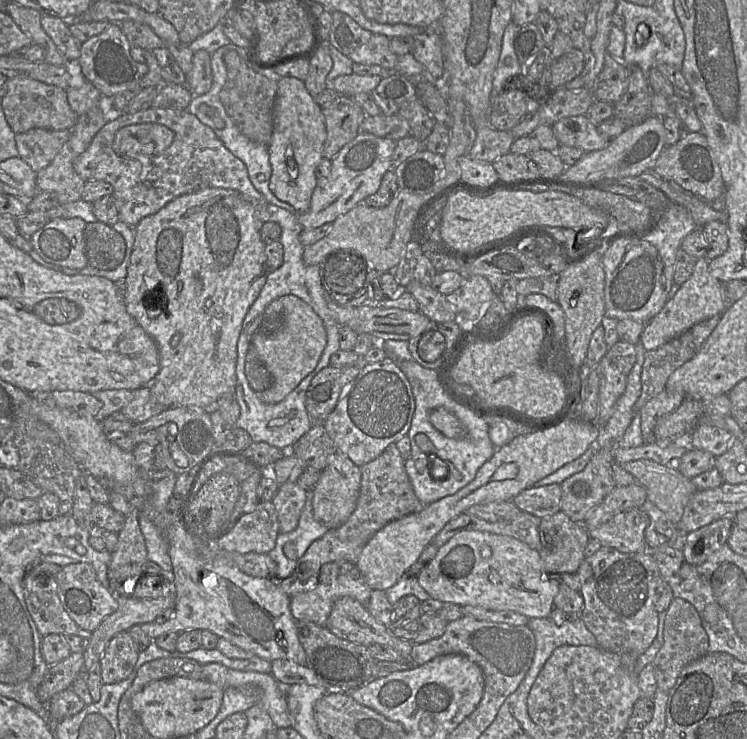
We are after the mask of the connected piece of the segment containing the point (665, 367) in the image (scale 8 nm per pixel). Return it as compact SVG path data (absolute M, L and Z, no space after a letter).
M721 315L713 316L694 325L677 338L663 344L657 349L646 351L641 373L641 394L635 403L635 413L639 412L649 400L656 397L665 389L669 376L677 368L692 359L700 351L706 339L719 323L720 318Z

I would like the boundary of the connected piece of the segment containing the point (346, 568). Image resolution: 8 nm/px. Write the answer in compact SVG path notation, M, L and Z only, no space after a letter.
M345 560L328 562L320 568L318 579L318 585L314 589L291 597L290 610L296 620L325 625L333 604L345 596L356 599L363 606L367 606L372 589L365 583L356 563Z

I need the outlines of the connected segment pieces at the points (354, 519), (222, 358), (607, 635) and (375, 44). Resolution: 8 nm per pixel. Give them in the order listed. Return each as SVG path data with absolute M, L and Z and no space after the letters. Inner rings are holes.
M395 443L389 444L377 458L359 467L361 485L357 505L348 520L337 528L337 534L342 540L360 540L366 544L386 524L418 511L422 504L405 470L405 459Z
M206 188L194 193L179 196L165 205L157 213L142 219L135 227L135 242L127 268L127 275L123 280L123 298L127 312L153 338L159 350L160 370L149 385L156 402L164 407L186 407L190 409L203 409L210 414L215 410L216 402L225 394L235 394L237 383L237 343L242 330L243 320L260 294L270 273L268 259L265 254L265 243L260 237L262 224L267 221L261 213L248 202L241 193L231 189ZM159 291L159 301L151 305L148 298Z
M602 546L595 554L584 558L576 575L580 582L579 593L584 600L580 613L582 621L595 636L599 647L620 654L625 664L632 666L636 657L649 648L657 634L659 613L654 607L654 594L663 579L652 554L647 549L622 553Z
M373 34L368 42L356 48L348 56L354 63L379 65L396 71L398 56L389 48L390 39L381 34Z

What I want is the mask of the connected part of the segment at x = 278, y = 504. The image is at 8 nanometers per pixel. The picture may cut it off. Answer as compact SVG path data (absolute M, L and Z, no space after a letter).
M297 482L279 485L272 503L277 513L280 533L291 532L297 527L306 498L307 491Z

